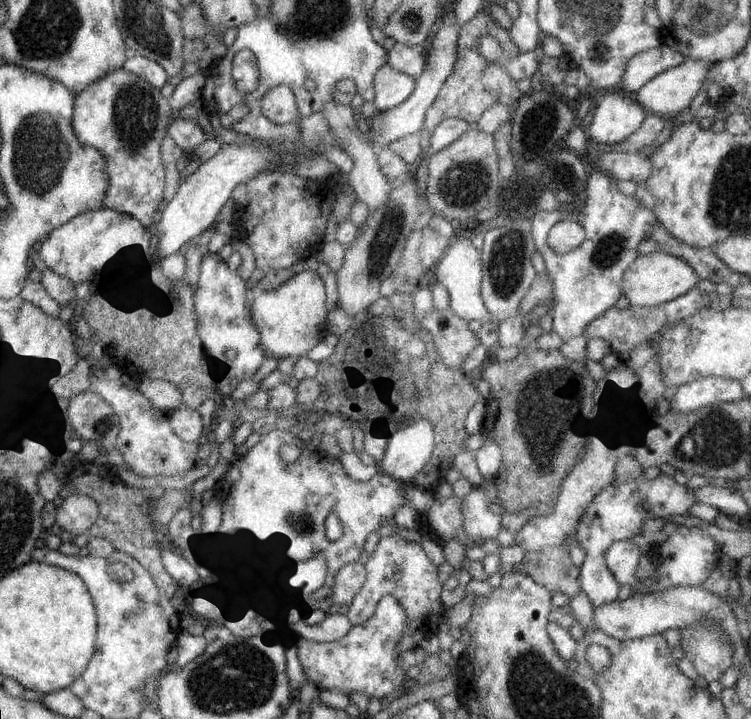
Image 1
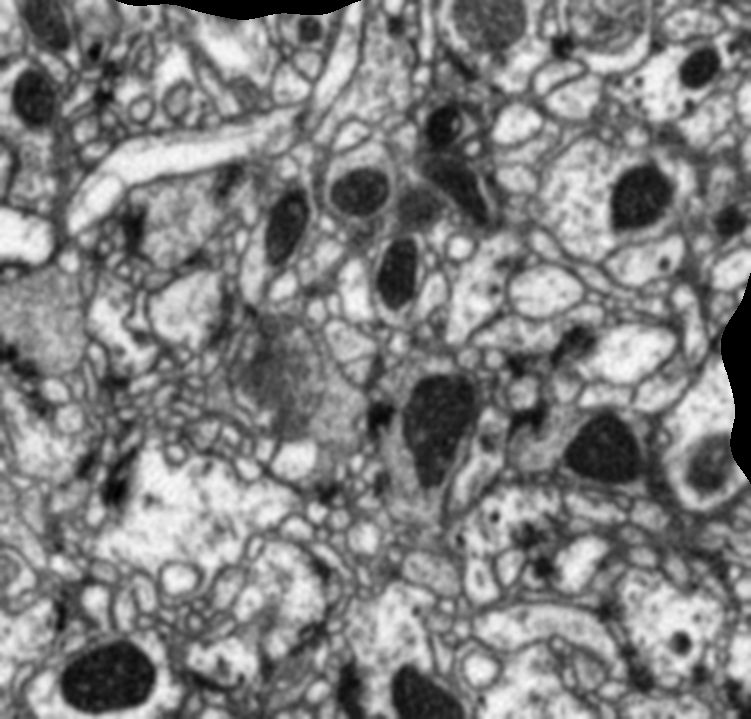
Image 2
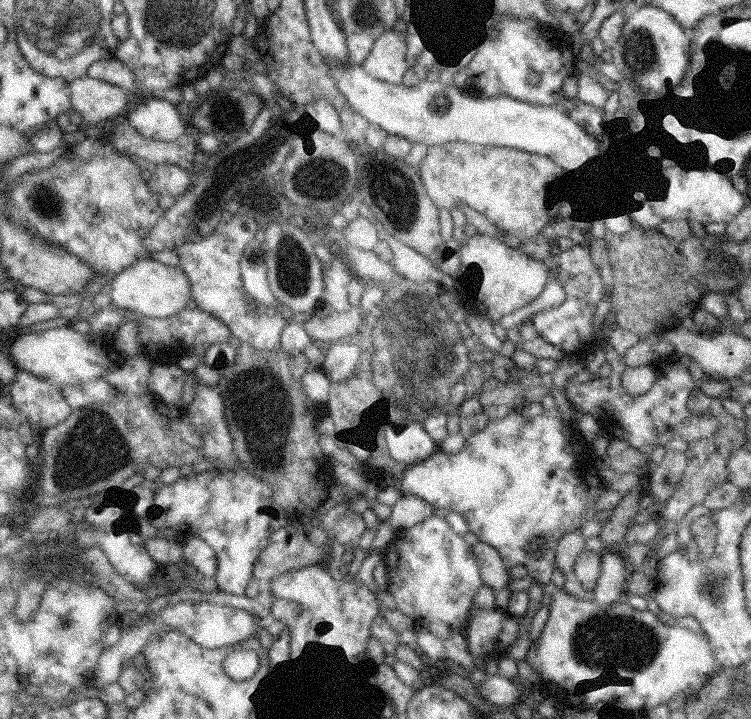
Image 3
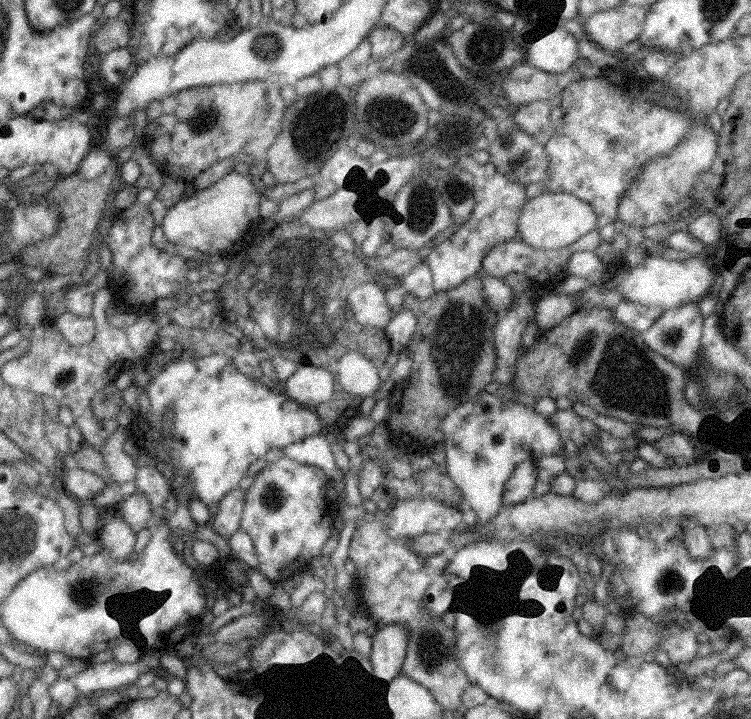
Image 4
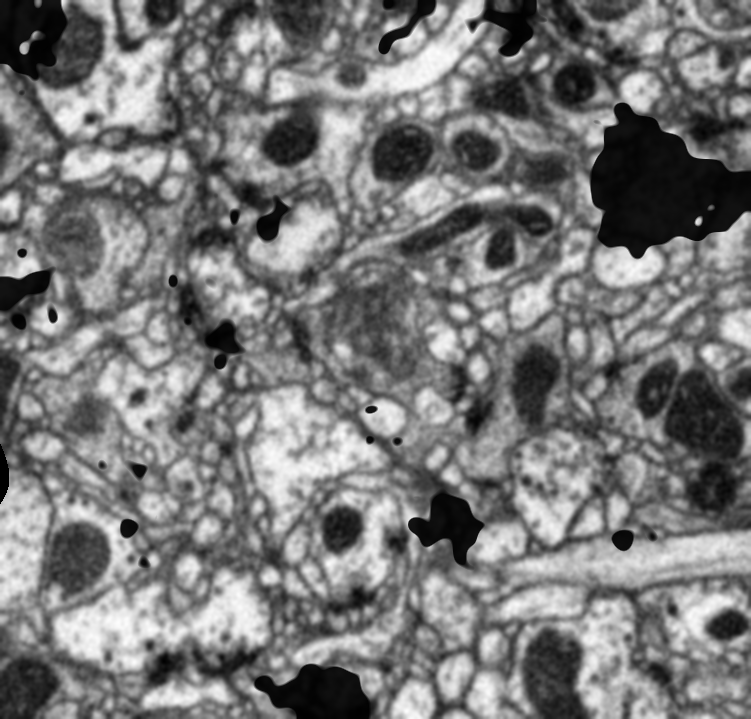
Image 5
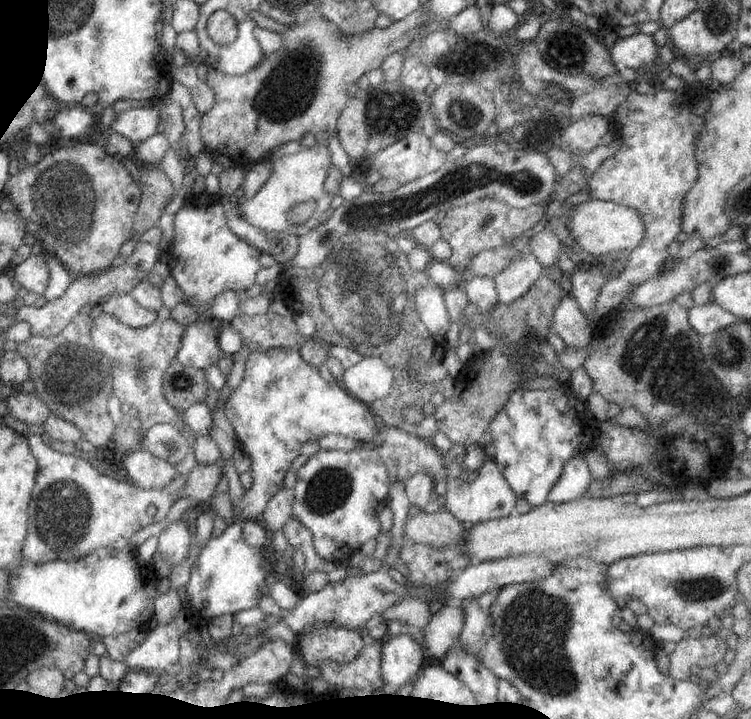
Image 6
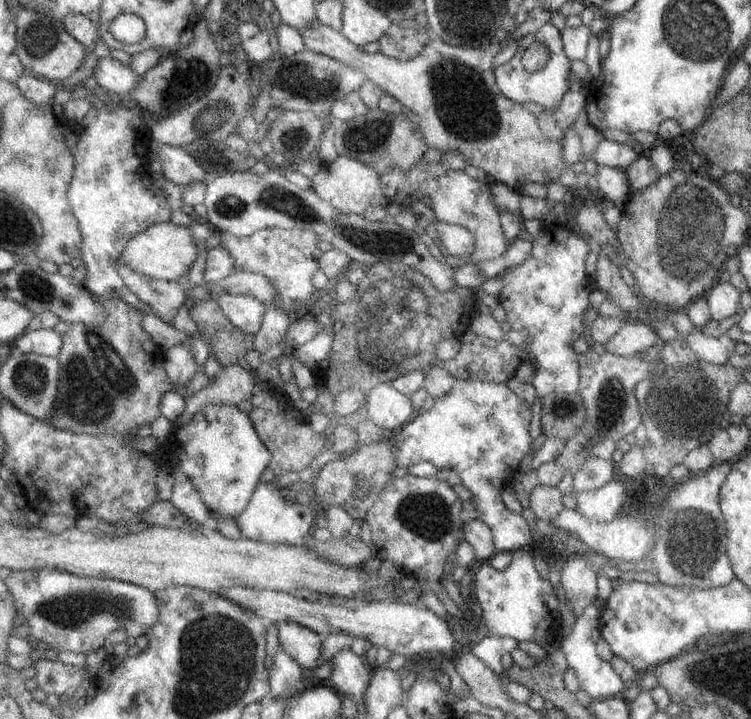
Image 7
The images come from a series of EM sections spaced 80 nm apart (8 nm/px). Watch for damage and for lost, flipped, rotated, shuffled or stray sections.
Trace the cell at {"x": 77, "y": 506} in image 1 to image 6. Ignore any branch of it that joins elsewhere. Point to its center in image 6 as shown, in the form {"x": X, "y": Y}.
{"x": 28, "y": 409}

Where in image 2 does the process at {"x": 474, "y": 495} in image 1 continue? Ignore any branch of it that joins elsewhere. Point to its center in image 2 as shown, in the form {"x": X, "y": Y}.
{"x": 363, "y": 538}

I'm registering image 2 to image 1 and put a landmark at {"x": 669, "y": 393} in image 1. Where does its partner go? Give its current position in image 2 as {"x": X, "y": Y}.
{"x": 559, "y": 404}

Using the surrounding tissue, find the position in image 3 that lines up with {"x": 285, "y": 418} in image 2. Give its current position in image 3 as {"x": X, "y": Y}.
{"x": 414, "y": 397}

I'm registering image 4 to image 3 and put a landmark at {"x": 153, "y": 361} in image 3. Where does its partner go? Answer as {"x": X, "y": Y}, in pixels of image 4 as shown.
{"x": 563, "y": 292}

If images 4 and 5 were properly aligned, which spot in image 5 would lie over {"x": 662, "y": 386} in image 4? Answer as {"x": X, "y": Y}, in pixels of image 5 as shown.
{"x": 734, "y": 432}

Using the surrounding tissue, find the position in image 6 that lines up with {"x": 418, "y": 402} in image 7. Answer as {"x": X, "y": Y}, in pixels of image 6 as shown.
{"x": 338, "y": 375}

